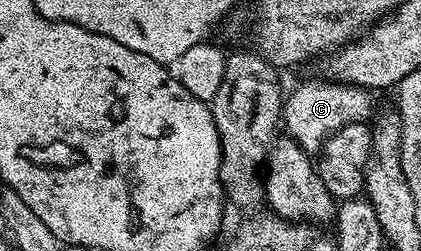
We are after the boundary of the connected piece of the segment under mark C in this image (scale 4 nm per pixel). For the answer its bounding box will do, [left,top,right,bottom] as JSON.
[281,78,377,153]

